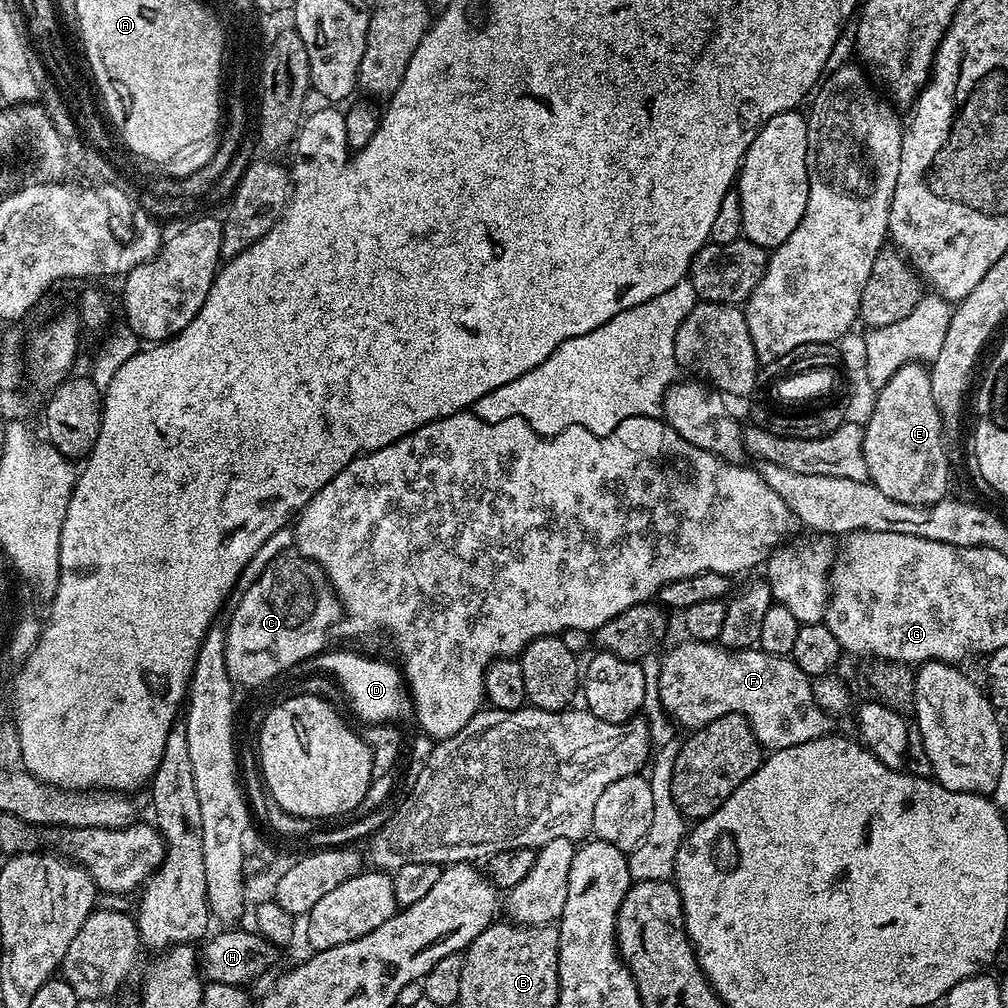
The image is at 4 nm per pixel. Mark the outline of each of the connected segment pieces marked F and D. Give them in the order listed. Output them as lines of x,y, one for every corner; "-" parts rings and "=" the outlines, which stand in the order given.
685,639
685,644
672,648
660,663
657,690
660,704
668,719
682,729
695,730
731,712
742,714
750,722
761,749
775,750
798,746
802,742
817,740
833,731
833,717
820,708
815,700
813,681
786,656
761,652
759,647
733,650
707,640
=
325,650
316,653
309,659
304,659
297,665
297,673
310,674
322,672
334,674
340,684
353,712
363,723
371,725
398,724
400,720
408,719
413,715
412,698
408,687
404,683
403,673
380,660
362,656
348,650

